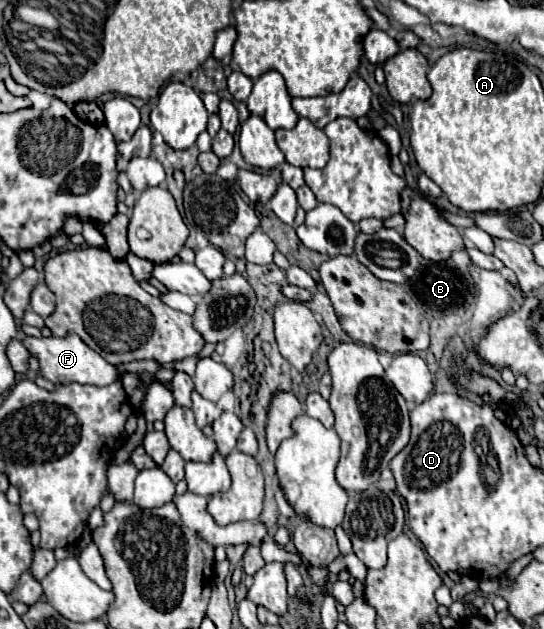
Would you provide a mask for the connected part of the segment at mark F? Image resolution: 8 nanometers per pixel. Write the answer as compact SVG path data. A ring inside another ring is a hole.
M69 332L63 338L59 338L59 336L49 336L49 338L25 336L23 346L39 360L39 376L43 376L45 380L59 384L59 386L65 386L71 382L109 386L111 382L115 382L117 378L121 378L125 374L123 370L107 364L107 360L103 360L97 352L93 352L75 332Z

